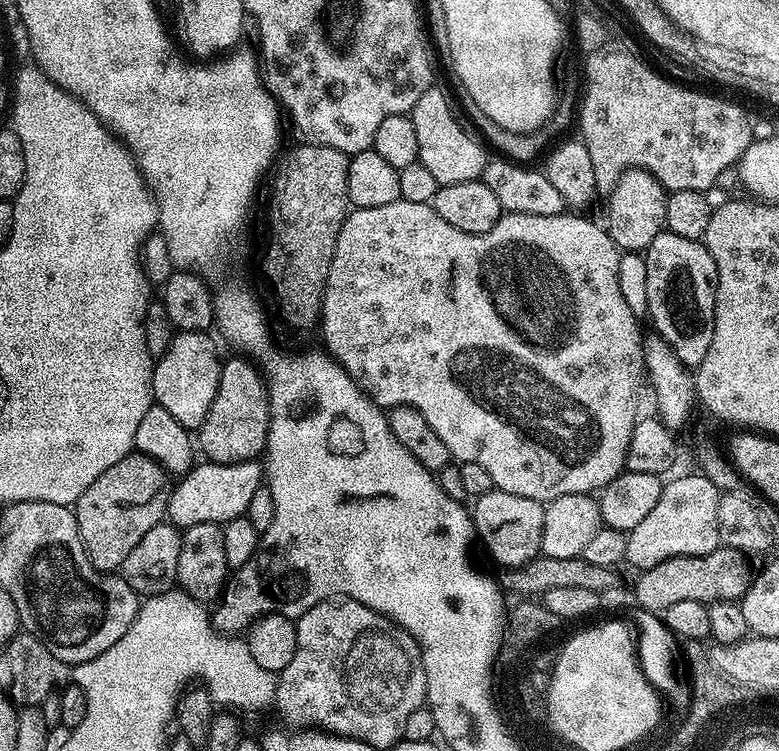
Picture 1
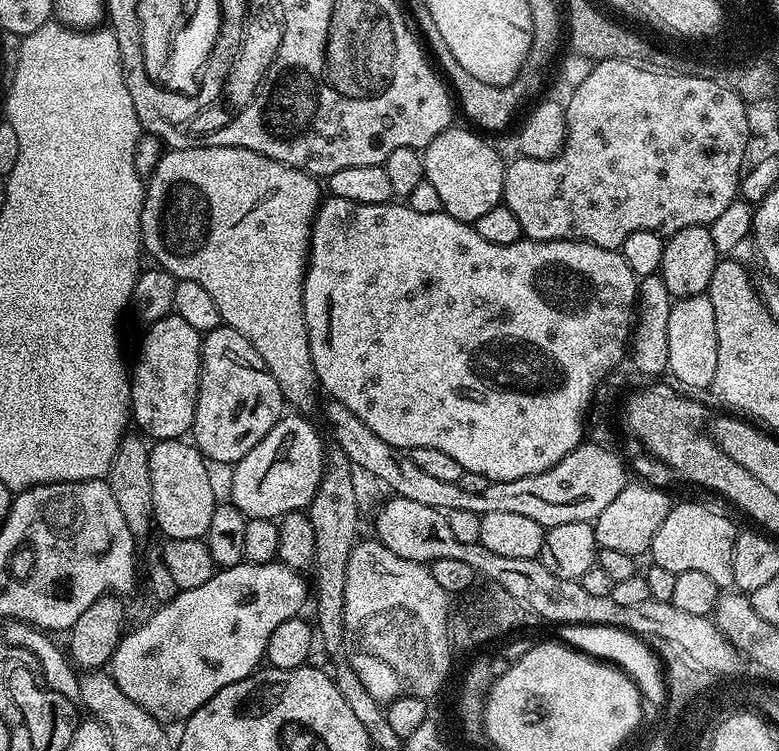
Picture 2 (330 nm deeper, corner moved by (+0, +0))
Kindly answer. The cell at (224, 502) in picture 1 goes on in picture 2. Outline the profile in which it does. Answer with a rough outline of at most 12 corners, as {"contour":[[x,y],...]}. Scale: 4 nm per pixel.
{"contour":[[285,414],[236,461],[230,503],[249,520],[307,509],[326,443]]}

